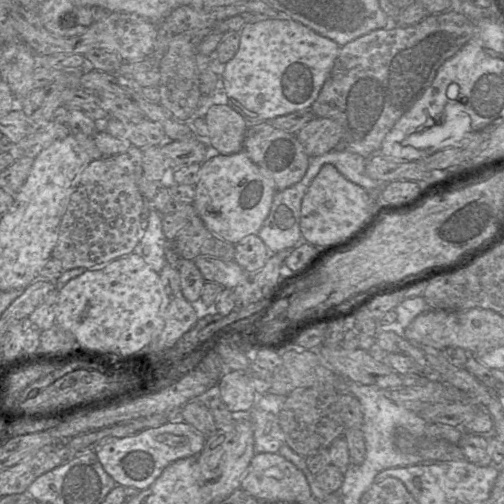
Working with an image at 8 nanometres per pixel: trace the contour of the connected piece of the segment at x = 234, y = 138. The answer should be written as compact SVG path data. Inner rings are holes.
M212 105L204 116L208 128L207 146L211 152L230 155L240 152L250 126L227 105Z

